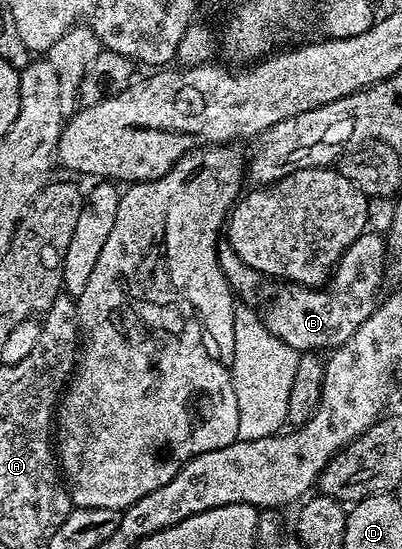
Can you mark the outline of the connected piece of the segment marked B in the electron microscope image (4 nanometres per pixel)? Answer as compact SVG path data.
M377 232L362 234L344 252L325 286L279 285L279 290L271 296L270 303L264 309L268 332L299 352L335 350L344 344L344 340L348 340L348 336L352 336L352 332L356 332L356 328L360 328L360 324L364 324L364 320L368 320L368 316L372 316L383 293L385 272L385 237Z

